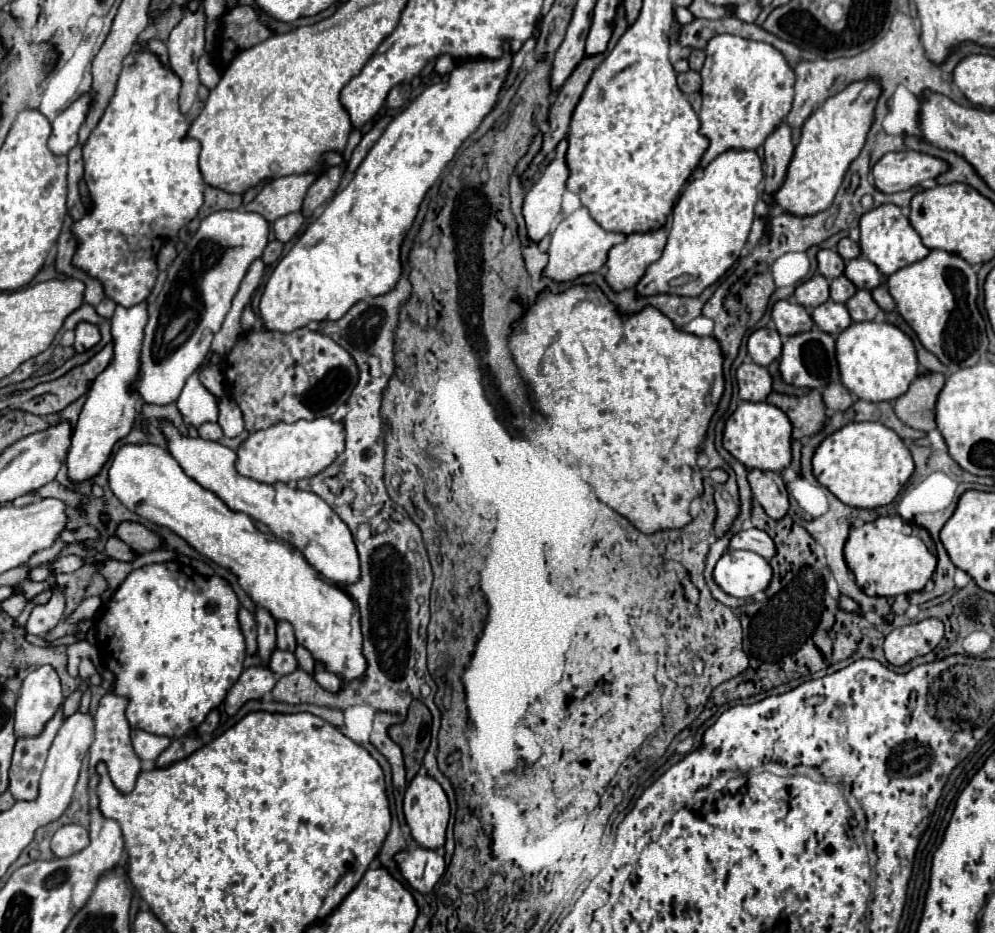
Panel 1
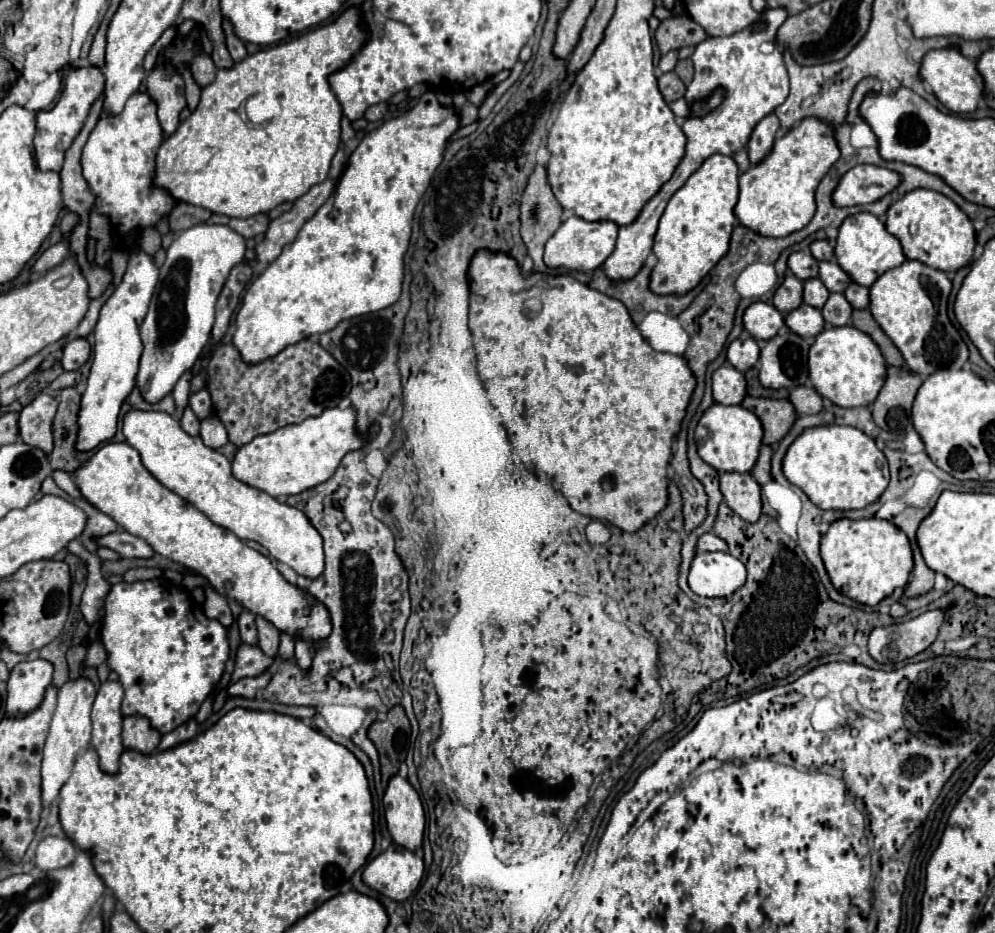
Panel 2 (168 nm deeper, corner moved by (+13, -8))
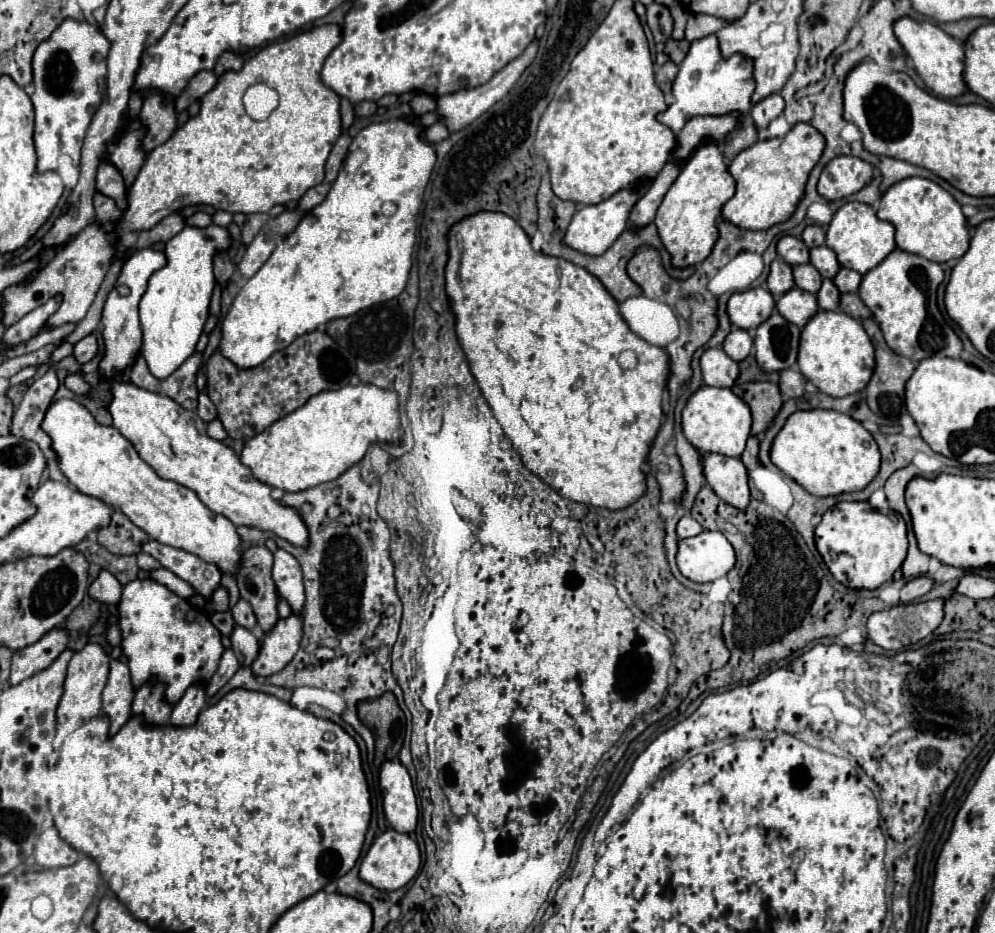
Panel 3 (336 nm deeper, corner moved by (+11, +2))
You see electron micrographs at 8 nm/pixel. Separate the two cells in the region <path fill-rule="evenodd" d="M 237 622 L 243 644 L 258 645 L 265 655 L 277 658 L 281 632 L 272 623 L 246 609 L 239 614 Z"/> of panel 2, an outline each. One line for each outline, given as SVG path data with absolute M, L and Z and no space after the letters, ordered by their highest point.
M243 609L243 612L237 618L237 622L243 644L256 646L258 644L258 632L253 612Z
M255 615L255 624L258 632L258 646L265 655L277 658L280 646L281 632L264 617Z

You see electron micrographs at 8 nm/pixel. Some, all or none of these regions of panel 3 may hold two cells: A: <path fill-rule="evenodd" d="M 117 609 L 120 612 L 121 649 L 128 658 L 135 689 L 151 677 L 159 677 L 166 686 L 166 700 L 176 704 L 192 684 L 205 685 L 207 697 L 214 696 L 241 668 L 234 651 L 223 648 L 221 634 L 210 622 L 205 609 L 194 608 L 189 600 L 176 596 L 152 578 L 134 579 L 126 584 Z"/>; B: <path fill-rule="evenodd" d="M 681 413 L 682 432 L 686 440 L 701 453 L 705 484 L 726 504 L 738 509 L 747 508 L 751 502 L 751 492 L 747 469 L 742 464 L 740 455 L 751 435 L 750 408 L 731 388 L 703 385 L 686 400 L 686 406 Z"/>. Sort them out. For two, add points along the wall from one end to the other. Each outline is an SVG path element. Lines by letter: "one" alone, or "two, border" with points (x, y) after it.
A: two, border (225, 649), (217, 667), (206, 685)
B: two, border (701, 455), (713, 451), (739, 457)

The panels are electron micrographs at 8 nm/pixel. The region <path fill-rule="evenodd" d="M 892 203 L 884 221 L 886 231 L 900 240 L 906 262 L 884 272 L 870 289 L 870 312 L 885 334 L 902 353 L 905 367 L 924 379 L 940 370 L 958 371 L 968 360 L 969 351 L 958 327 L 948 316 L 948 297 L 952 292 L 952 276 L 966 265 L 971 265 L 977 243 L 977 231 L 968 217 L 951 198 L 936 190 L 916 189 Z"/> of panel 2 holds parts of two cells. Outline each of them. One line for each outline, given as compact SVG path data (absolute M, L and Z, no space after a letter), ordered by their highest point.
M916 189L901 196L892 203L884 221L886 231L900 240L907 259L919 260L926 266L947 272L949 276L955 275L966 265L971 265L977 231L968 214L951 198L944 197L944 194L936 190Z
M909 259L901 266L884 272L872 286L869 286L869 309L872 316L902 353L905 367L920 374L924 379L931 374L939 373L940 370L958 371L969 358L967 345L962 340L958 327L950 322L948 316L948 297L952 287L952 276L947 275L947 272L926 266L919 260Z

